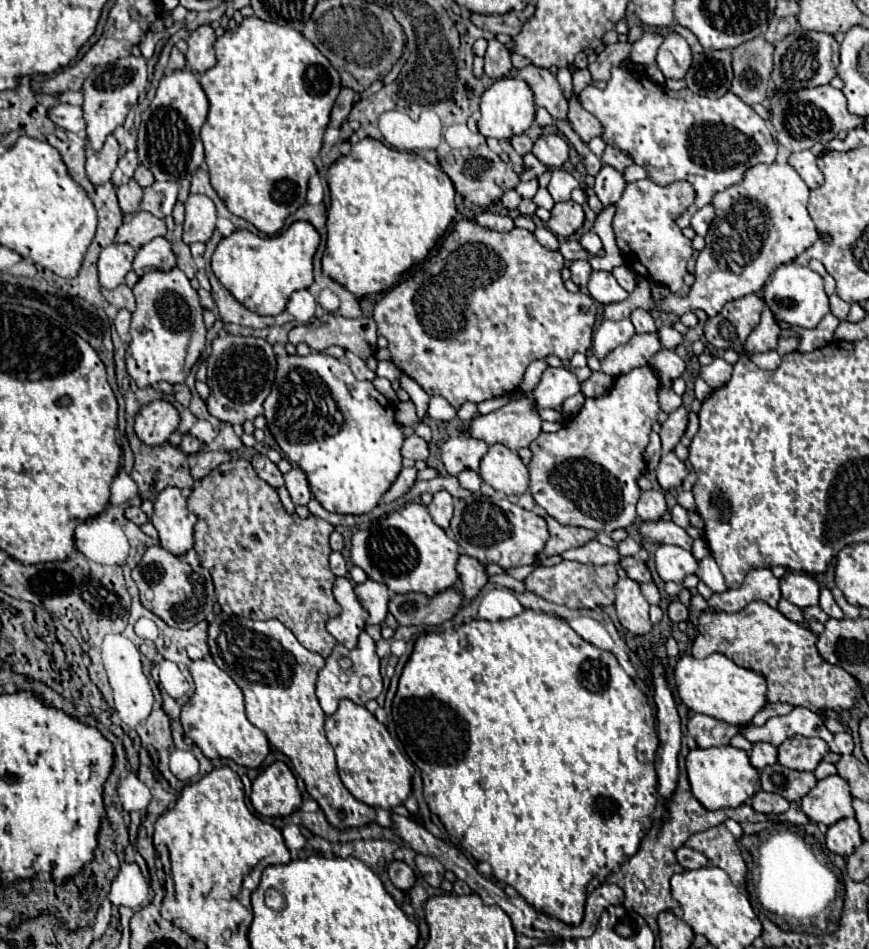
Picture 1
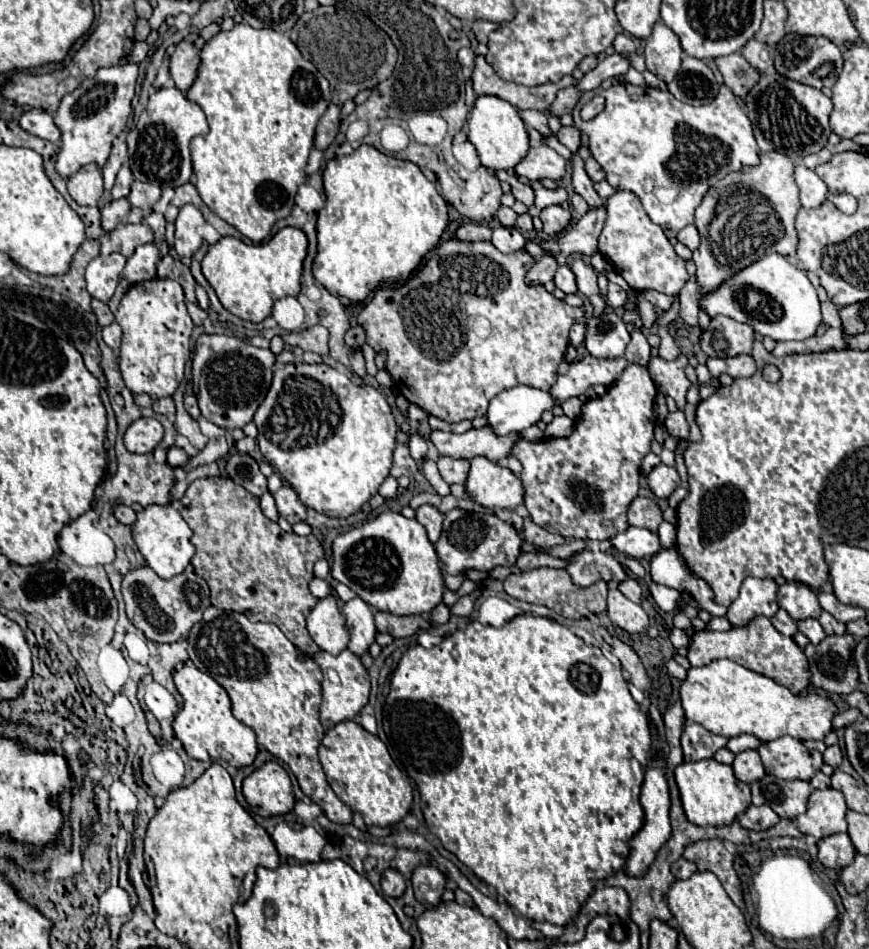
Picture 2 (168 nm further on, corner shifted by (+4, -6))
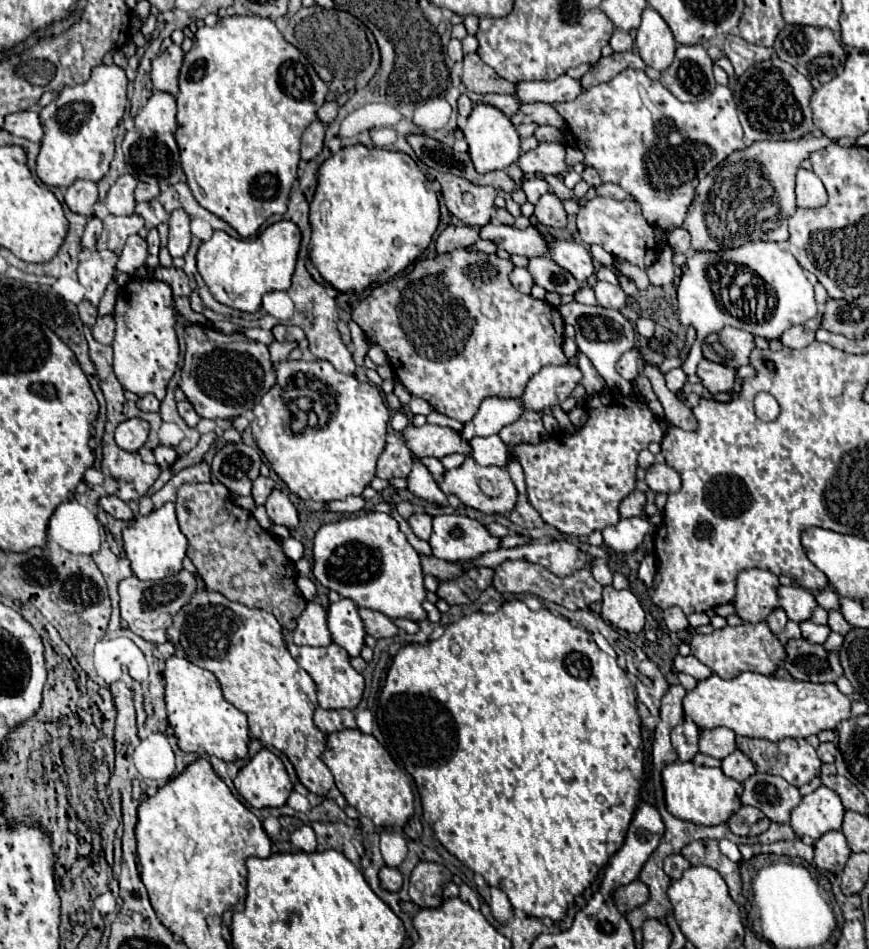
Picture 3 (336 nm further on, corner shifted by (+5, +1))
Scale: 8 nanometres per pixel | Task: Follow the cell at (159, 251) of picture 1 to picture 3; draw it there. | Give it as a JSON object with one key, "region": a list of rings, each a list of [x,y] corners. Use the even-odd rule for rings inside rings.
{"region":[[[133,234],[127,238],[121,254],[119,254],[119,262],[117,262],[117,270],[125,272],[129,276],[133,276],[141,266],[145,266],[145,258],[147,258],[147,242]]]}

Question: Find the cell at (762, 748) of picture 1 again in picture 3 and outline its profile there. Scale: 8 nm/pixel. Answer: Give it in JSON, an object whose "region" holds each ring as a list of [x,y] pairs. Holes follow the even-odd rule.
{"region":[[[737,750],[721,760],[721,770],[723,770],[725,776],[729,776],[737,782],[745,782],[749,776],[753,776],[757,772],[753,768],[751,760],[743,752],[737,752]]]}

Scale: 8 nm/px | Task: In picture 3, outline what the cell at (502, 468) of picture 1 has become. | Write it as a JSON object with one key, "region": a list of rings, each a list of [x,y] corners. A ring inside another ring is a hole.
{"region":[[[471,456],[465,458],[465,462],[455,470],[445,470],[443,480],[439,482],[439,488],[449,496],[455,494],[465,506],[475,508],[483,514],[505,514],[515,508],[517,502],[517,488],[505,468],[499,466],[479,466]]]}

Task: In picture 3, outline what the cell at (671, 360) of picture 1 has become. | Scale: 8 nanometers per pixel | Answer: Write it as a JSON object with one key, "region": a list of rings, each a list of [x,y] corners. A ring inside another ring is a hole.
{"region":[[[675,368],[675,370],[669,370],[669,372],[667,372],[665,382],[667,382],[667,388],[669,388],[671,392],[677,392],[677,390],[681,390],[681,388],[685,386],[687,376],[685,376],[685,372],[683,372],[681,368]]]}

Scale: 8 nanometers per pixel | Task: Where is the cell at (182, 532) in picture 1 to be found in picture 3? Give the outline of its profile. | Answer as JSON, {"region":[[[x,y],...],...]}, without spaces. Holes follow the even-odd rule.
{"region":[[[165,502],[159,510],[153,510],[147,516],[135,518],[135,522],[127,528],[123,528],[123,550],[125,558],[129,560],[131,572],[139,580],[161,580],[175,576],[183,566],[185,550],[187,550],[187,538],[181,534],[177,516],[175,516],[175,504]]]}

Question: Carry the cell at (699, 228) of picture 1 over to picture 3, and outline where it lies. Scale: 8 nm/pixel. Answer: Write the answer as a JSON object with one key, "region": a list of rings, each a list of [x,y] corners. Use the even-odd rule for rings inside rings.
{"region":[[[673,228],[667,236],[667,244],[673,250],[673,254],[689,254],[689,248],[691,248],[689,232],[685,232],[683,228]]]}

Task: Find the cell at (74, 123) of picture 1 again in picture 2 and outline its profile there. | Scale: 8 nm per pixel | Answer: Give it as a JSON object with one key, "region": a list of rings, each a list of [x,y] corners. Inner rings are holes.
{"region":[[[42,109],[26,111],[20,117],[20,127],[26,129],[28,133],[32,133],[36,137],[42,137],[42,139],[48,139],[52,143],[58,143],[60,137],[62,137],[58,125],[54,123],[54,117],[48,115],[46,111],[42,111]]]}

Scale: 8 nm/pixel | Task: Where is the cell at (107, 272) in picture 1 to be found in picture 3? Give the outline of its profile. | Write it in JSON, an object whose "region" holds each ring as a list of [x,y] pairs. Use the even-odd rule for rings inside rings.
{"region":[[[109,250],[93,252],[87,260],[79,262],[77,276],[79,276],[79,282],[87,288],[85,300],[91,302],[93,306],[99,304],[107,284],[113,280],[115,264],[117,264],[117,256]]]}

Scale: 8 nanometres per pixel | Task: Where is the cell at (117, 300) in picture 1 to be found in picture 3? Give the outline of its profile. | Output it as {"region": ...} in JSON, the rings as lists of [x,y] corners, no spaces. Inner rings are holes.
{"region":[[[83,300],[83,302],[77,304],[77,310],[79,310],[79,318],[83,320],[83,324],[93,328],[93,324],[97,320],[97,308],[91,306],[91,304],[85,304],[85,300]]]}

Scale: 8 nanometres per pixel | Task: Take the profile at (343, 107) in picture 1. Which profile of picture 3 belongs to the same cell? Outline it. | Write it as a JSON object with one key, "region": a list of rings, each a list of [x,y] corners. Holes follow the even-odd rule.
{"region":[[[319,120],[309,124],[309,128],[303,132],[301,138],[301,160],[305,162],[313,160],[323,148],[323,138],[325,138],[325,124],[321,124]]]}

